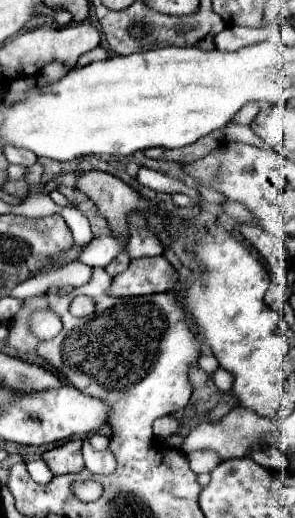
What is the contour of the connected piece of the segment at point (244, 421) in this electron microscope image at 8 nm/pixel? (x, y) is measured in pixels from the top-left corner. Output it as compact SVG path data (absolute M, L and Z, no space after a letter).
M236 407L224 419L220 419L216 423L202 423L195 429L192 429L182 445L182 451L184 453L192 453L192 451L210 449L210 451L216 451L220 455L220 459L224 461L224 459L230 459L230 457L244 455L242 449L236 445L236 439L246 441L246 445L250 447L252 443L260 443L260 435L270 433L270 431L276 431L276 429L278 429L278 425L270 423L268 419L260 419L254 411L248 411L244 407Z

